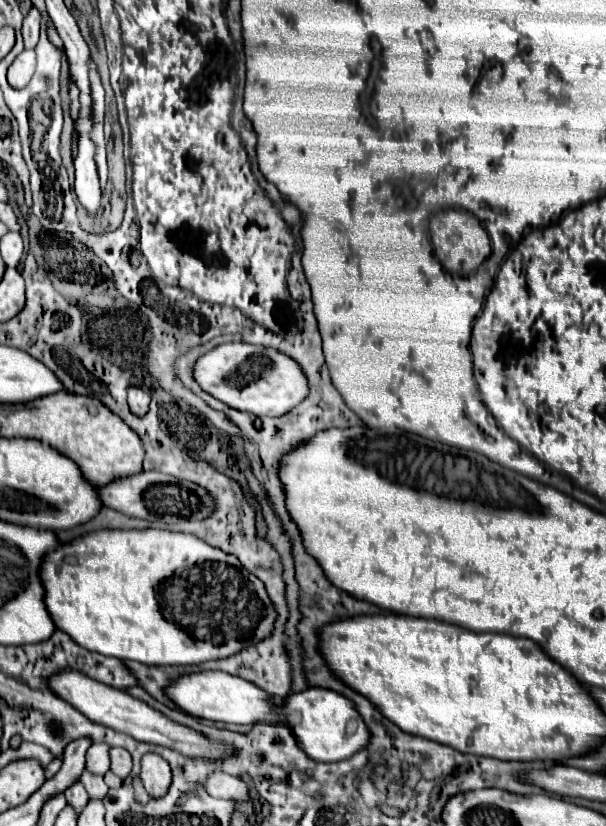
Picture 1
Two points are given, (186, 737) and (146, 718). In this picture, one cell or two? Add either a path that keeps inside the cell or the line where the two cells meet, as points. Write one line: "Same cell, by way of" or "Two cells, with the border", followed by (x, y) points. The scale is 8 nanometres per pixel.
Same cell, by way of (165, 730)

